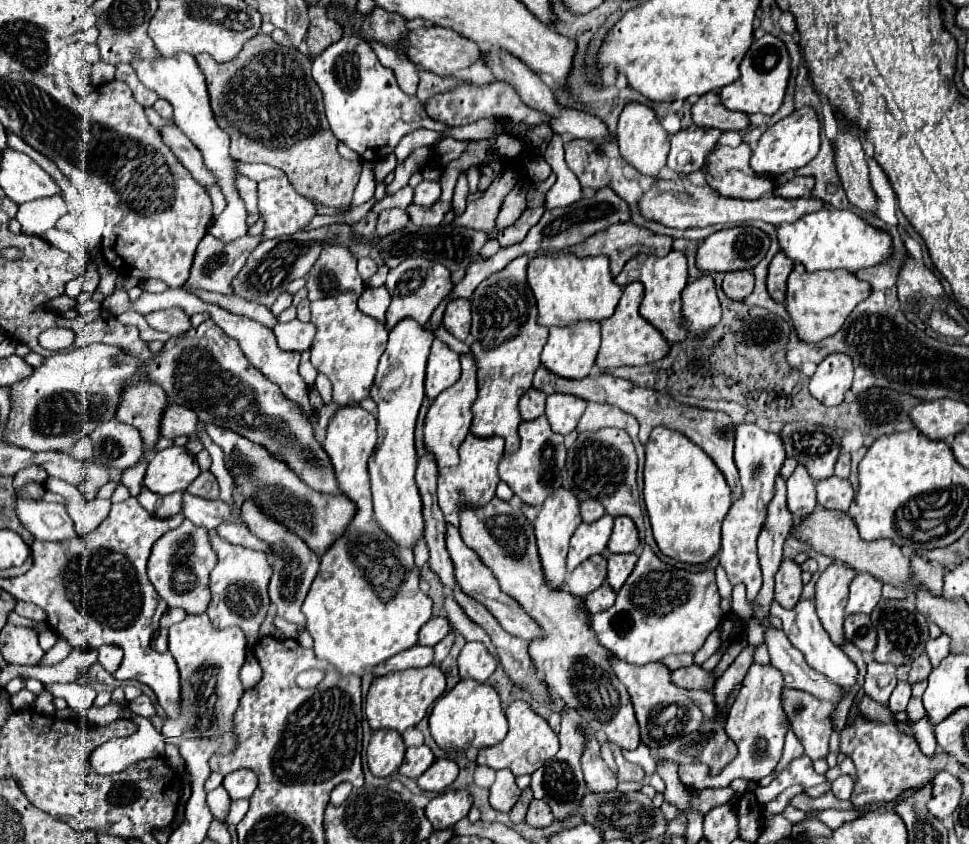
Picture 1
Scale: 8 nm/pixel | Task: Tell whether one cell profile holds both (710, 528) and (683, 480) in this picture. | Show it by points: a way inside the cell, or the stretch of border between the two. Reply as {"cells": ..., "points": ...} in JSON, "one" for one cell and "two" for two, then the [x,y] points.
{"cells":"one","points":[[697,505]]}

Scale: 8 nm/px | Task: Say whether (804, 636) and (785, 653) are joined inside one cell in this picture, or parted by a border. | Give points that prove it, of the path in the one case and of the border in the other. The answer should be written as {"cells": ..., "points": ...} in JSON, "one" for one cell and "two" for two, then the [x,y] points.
{"cells":"two","points":[[781,629],[792,643],[792,646],[804,655],[806,662],[816,672],[823,674],[826,678],[829,678],[830,682],[847,690]]}

